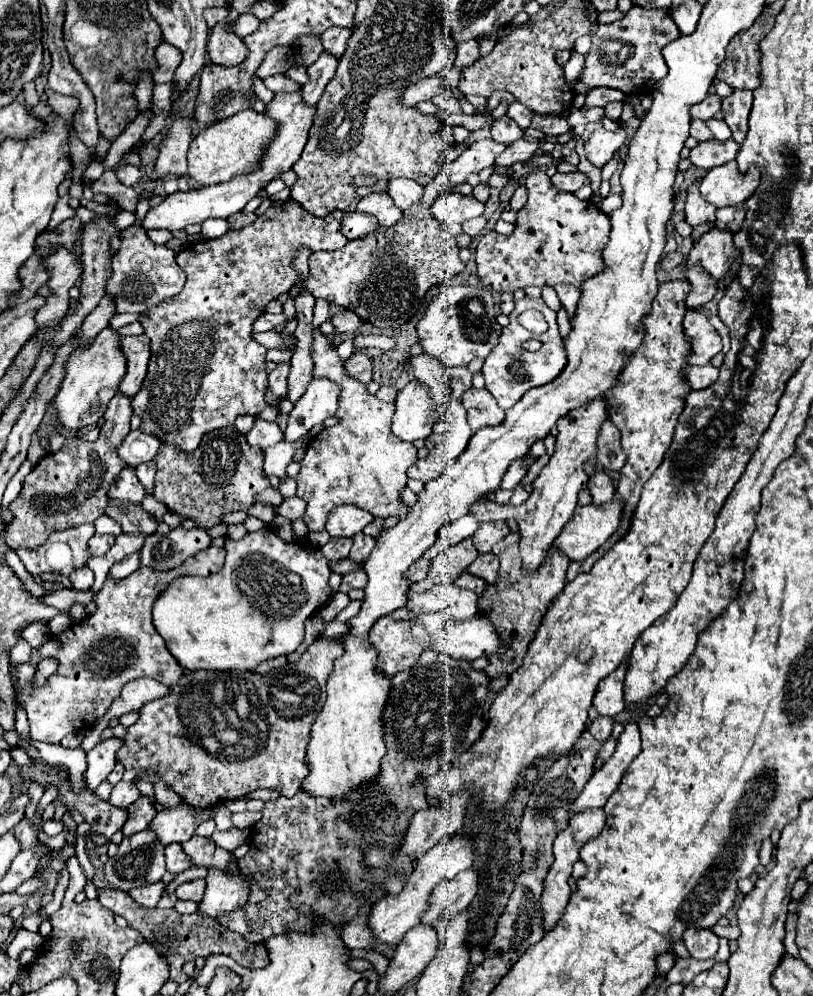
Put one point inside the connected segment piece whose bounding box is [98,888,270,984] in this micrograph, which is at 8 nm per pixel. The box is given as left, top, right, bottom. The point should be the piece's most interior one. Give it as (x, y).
(179, 938)

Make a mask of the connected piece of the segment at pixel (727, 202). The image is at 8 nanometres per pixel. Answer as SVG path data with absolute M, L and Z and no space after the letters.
M726 162L712 168L700 182L700 194L706 202L716 208L742 204L760 184L760 174L756 168L750 168L744 176L738 174L736 162Z

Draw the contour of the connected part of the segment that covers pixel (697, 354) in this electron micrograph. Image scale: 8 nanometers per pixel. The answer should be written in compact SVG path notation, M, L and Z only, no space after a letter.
M702 310L688 312L682 324L686 334L690 336L690 344L694 350L690 364L710 364L712 356L716 356L722 350L722 338L718 330L710 324L708 316Z

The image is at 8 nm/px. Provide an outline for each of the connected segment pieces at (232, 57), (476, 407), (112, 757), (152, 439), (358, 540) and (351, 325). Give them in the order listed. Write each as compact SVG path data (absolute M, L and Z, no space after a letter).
M224 22L212 28L206 52L214 64L222 66L236 66L246 58L244 42L236 34L224 32Z
M470 388L464 394L462 404L468 412L468 424L470 424L472 432L480 430L482 426L496 426L498 422L504 420L504 410L496 404L496 400L490 396L490 392L486 388L482 388L482 390Z
M106 738L106 740L100 740L86 756L88 760L88 770L84 774L84 780L88 784L90 790L96 790L96 786L106 780L106 776L114 770L114 764L116 764L116 752L122 748L124 740L122 738Z
M132 430L126 440L118 446L118 456L128 464L128 466L138 466L142 462L148 462L156 456L160 448L160 440L152 434L144 434L140 430Z
M358 534L352 540L354 540L354 546L350 550L350 558L356 560L356 562L366 560L366 556L370 556L370 552L374 550L376 540L372 536L366 536L366 534Z
M340 310L332 316L332 324L336 326L336 330L340 334L354 334L358 332L358 328L364 324L364 320L360 316L356 316L354 312L348 310Z

